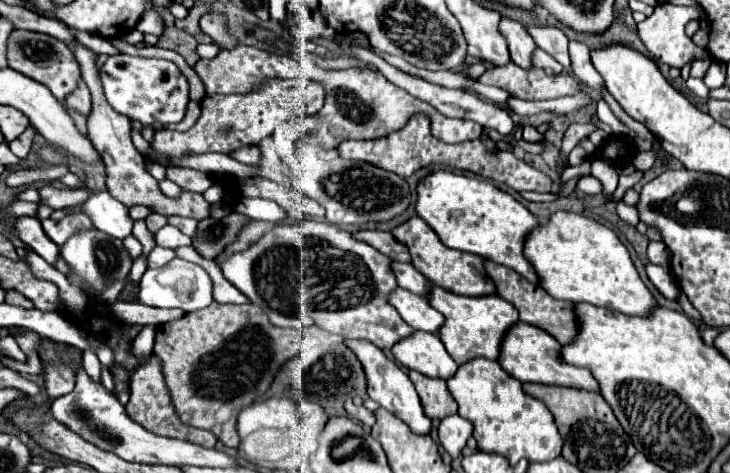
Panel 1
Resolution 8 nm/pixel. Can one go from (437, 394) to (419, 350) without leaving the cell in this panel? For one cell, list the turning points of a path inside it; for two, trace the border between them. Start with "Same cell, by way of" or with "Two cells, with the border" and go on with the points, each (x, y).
Two cells, with the border (408, 370), (418, 371), (419, 373), (426, 375), (426, 378), (443, 379), (443, 381), (447, 382)

